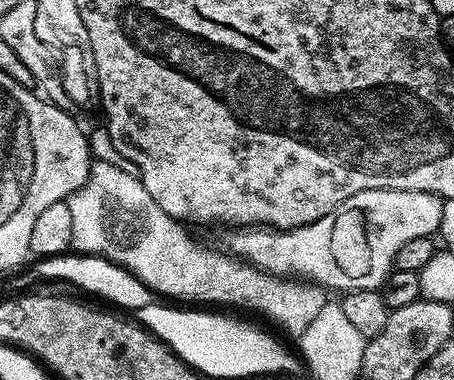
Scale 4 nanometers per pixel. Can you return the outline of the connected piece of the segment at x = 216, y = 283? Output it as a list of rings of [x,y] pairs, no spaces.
[[[96,160],[91,166],[87,182],[72,197],[67,198],[67,206],[73,215],[73,239],[71,249],[76,254],[91,254],[93,257],[104,257],[124,267],[128,273],[134,273],[148,286],[152,294],[164,293],[167,297],[176,297],[179,303],[199,303],[204,301],[207,307],[227,307],[248,309],[251,313],[260,313],[271,321],[276,321],[295,339],[303,336],[305,327],[313,323],[313,319],[325,307],[329,300],[328,290],[310,281],[300,281],[290,277],[274,277],[271,273],[263,273],[254,265],[240,261],[218,248],[210,249],[199,241],[194,241],[186,233],[184,226],[171,217],[145,191],[143,182],[130,168],[122,164],[114,165],[111,161]]]

